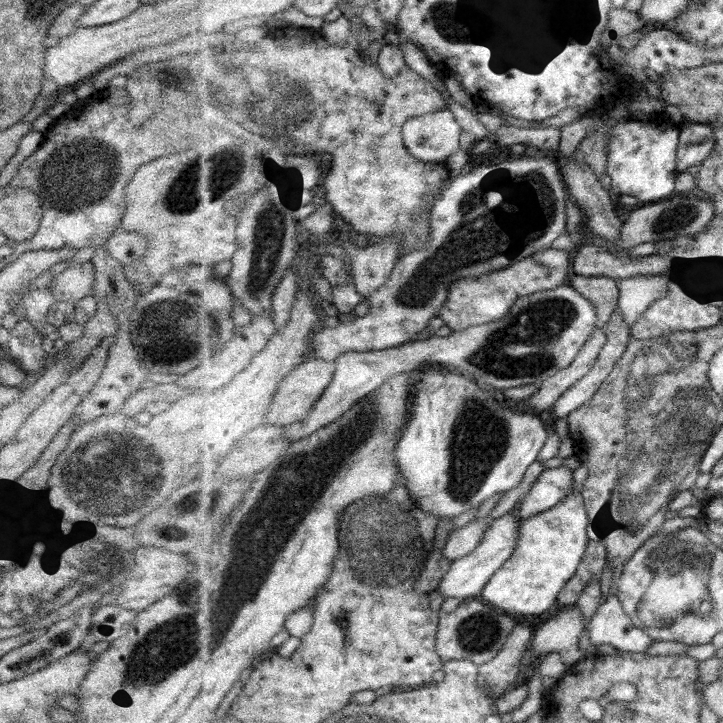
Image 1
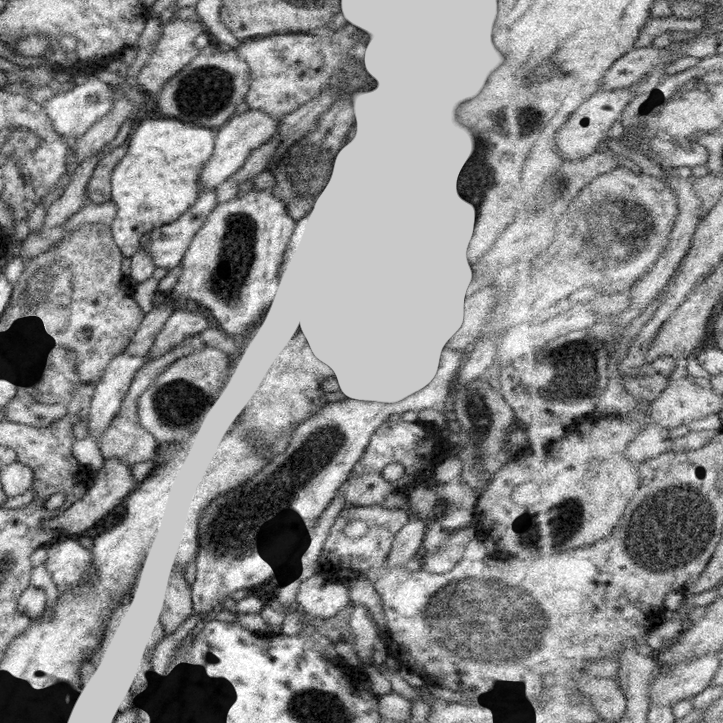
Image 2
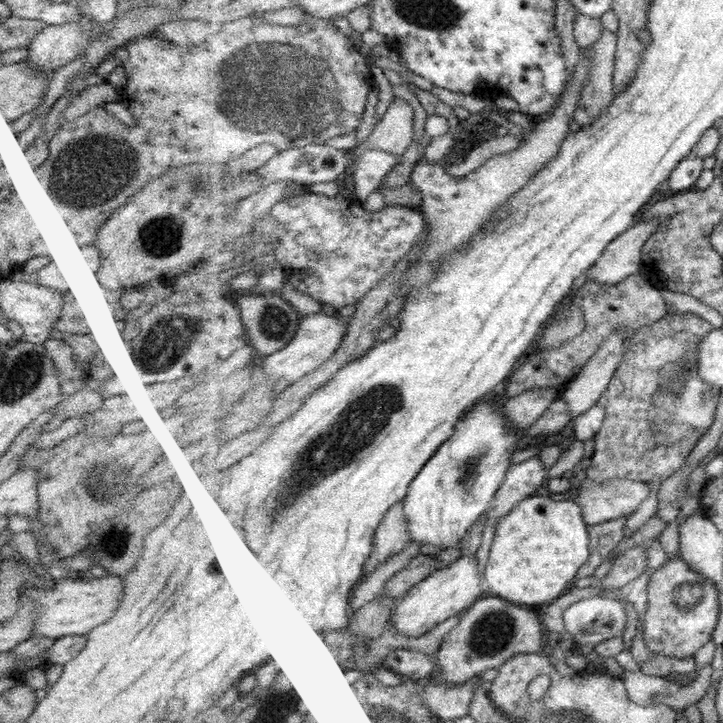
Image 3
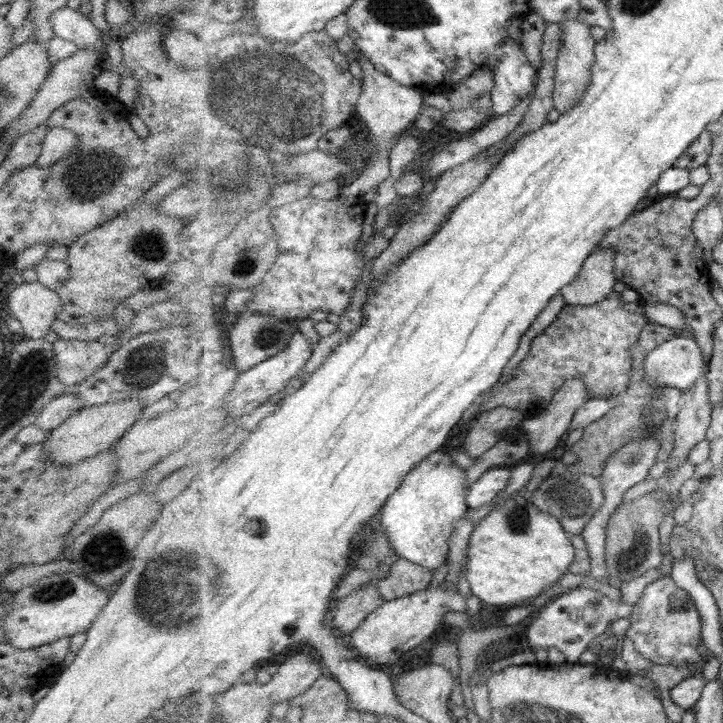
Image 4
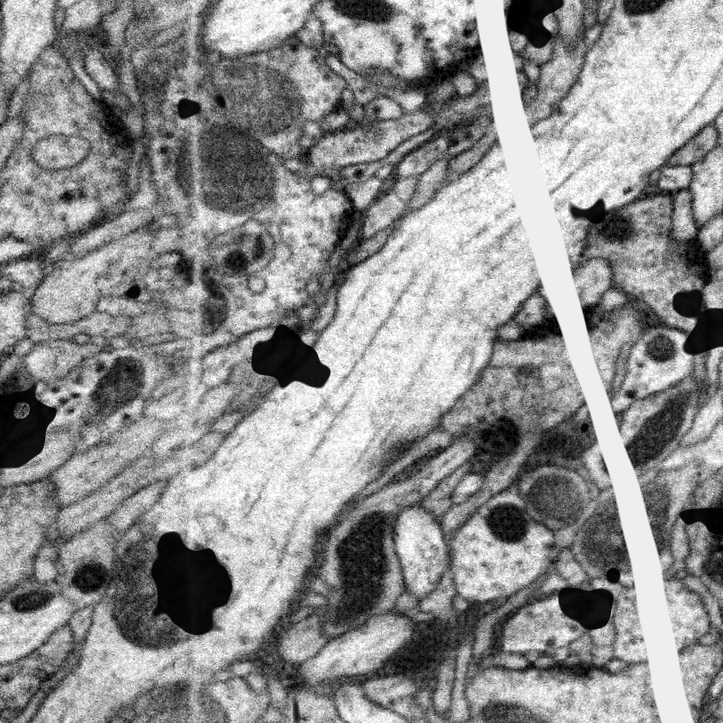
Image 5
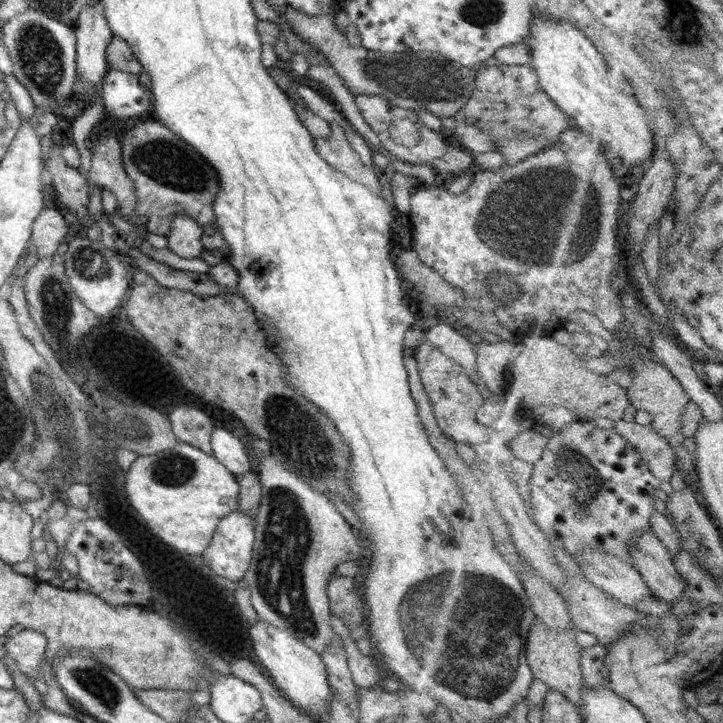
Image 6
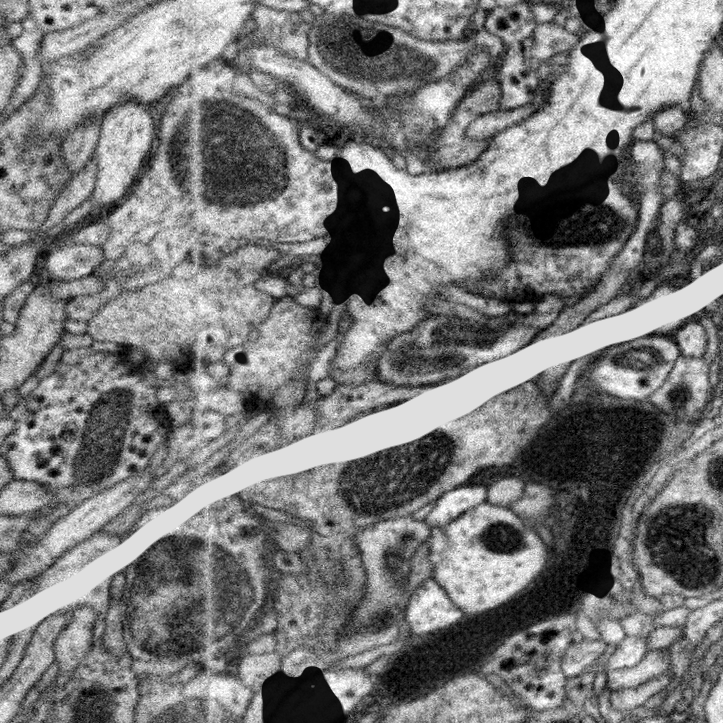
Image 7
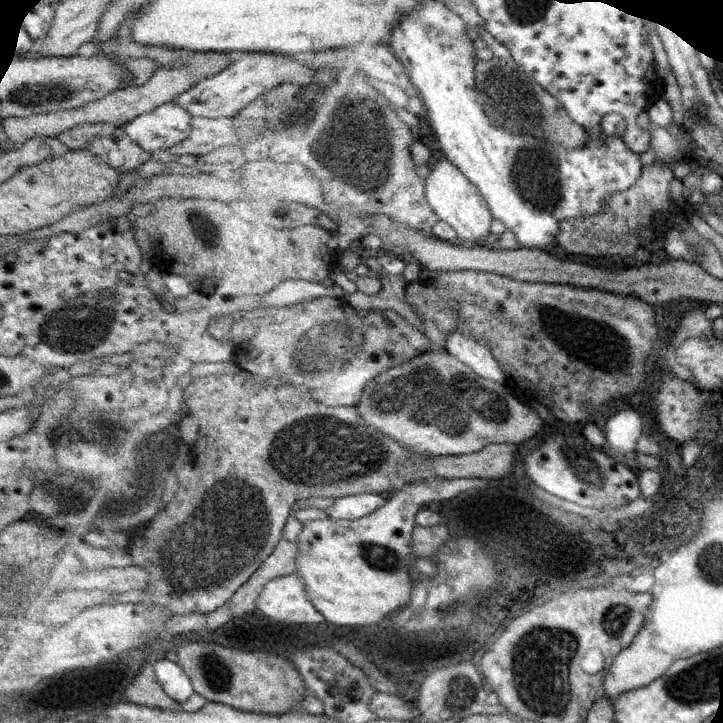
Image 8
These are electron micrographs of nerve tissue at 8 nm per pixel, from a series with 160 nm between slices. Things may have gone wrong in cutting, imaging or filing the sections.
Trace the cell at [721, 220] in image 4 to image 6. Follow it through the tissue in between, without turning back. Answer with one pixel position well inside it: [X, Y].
[91, 35]

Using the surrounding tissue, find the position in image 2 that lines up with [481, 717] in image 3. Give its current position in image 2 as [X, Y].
[205, 6]

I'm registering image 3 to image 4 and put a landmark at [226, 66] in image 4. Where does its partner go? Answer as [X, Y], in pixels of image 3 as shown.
[235, 60]

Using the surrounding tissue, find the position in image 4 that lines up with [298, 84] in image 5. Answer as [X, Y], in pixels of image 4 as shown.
[312, 80]

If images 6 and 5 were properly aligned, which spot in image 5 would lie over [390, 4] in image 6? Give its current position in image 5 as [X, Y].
[427, 16]

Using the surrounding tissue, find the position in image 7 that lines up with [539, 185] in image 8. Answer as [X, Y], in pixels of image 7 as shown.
[419, 107]

